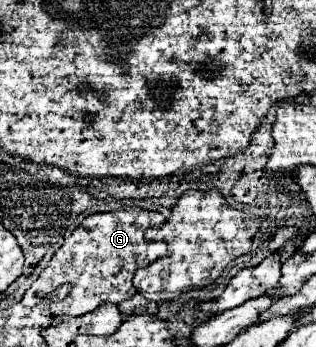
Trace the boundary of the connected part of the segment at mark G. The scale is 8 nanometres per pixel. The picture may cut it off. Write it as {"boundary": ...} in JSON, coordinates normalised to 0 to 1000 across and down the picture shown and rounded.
{"boundary":[[[386,599],[367,617],[335,611],[272,622],[228,680],[184,715],[120,807],[82,836],[76,865],[127,865],[171,841],[171,830],[222,818],[222,847],[196,870],[158,876],[158,911],[228,916],[278,905],[335,870],[380,876],[418,859],[430,847],[418,824],[424,784],[525,732],[519,697],[462,697],[456,686],[468,657],[506,657],[513,646],[519,622],[506,611],[468,611],[449,599]]]}

